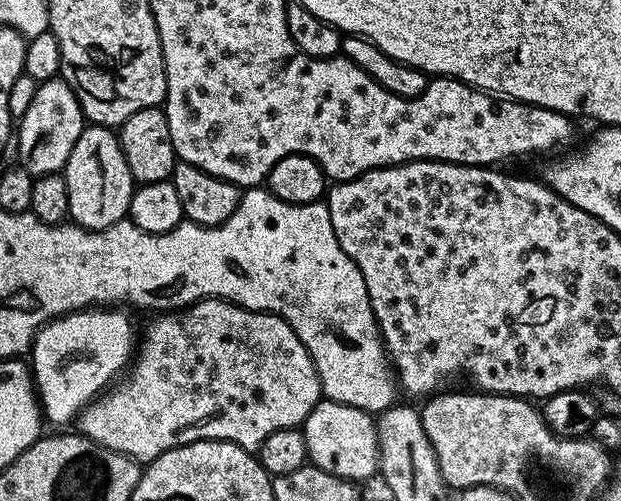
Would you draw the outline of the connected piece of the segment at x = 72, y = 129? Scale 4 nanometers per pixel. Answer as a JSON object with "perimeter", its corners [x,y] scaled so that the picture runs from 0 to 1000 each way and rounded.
{"perimeter":[[[100,156],[64,166],[58,186],[53,188],[52,204],[47,206],[47,216],[27,240],[29,333],[40,337],[52,355],[100,345],[135,253],[134,222],[111,170]]]}

